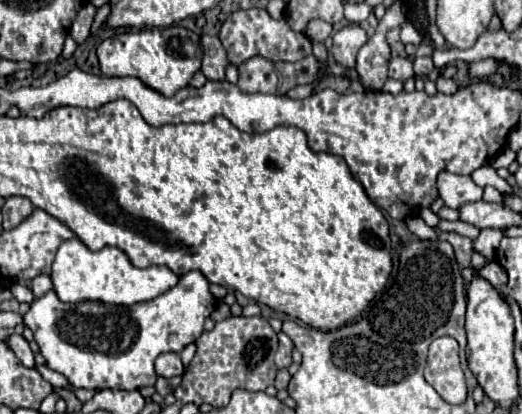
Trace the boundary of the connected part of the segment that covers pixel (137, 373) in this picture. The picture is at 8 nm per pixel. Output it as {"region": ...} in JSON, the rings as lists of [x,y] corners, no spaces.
{"region":[[[190,271],[170,291],[132,307],[100,301],[64,303],[52,289],[34,299],[24,323],[32,329],[46,365],[62,373],[74,389],[152,387],[158,377],[154,373],[156,357],[168,351],[180,353],[202,335],[204,321],[216,307],[208,285],[202,273]]]}

